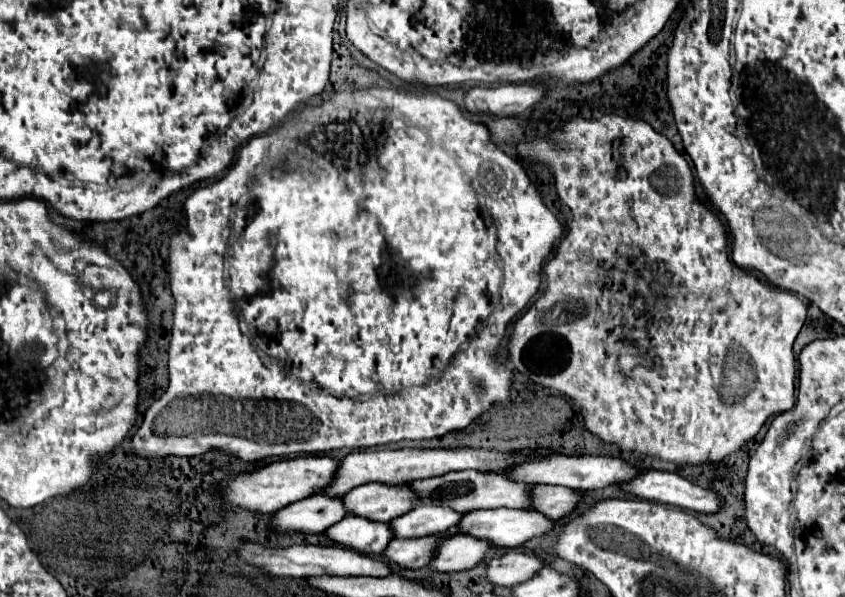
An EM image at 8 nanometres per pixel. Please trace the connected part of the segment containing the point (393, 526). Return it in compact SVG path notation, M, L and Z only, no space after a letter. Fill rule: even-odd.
M416 505L414 511L390 521L390 531L396 539L420 539L422 535L444 533L448 527L460 521L460 513L436 505Z

